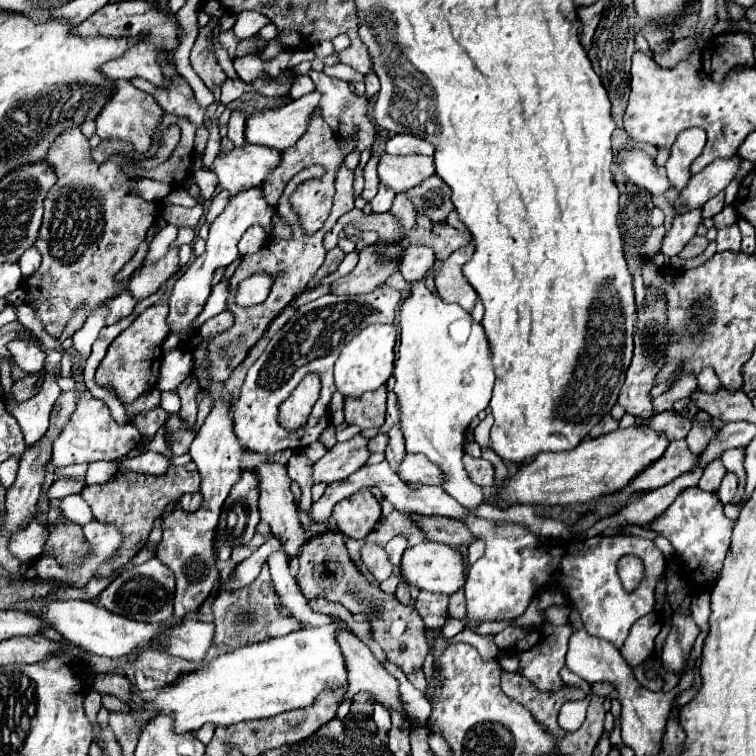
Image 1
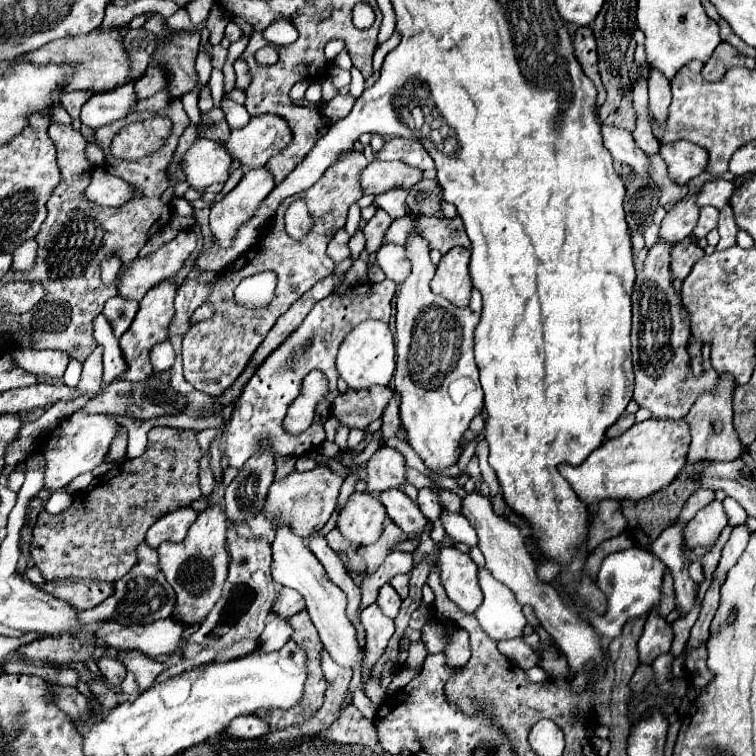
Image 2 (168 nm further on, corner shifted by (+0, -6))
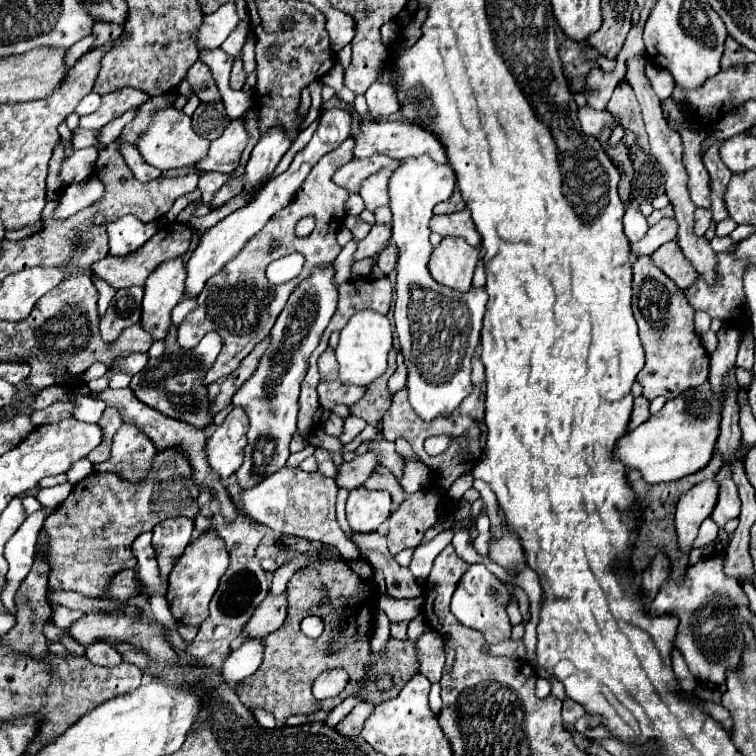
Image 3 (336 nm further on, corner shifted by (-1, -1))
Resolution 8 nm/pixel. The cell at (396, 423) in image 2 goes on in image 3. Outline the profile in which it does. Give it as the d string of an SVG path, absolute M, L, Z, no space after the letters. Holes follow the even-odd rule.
M398 356L398 368L390 376L390 380L388 380L388 392L390 392L390 396L394 396L404 386L406 386L406 366L402 364L402 356Z

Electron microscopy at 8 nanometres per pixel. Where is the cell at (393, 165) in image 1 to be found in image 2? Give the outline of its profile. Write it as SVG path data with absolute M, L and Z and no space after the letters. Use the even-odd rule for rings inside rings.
M373 161L359 173L359 183L363 195L377 195L387 191L387 187L411 189L423 179L421 171L407 167L401 161Z

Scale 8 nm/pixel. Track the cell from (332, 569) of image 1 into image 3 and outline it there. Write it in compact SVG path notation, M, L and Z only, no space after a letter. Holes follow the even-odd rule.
M286 594L268 596L252 614L248 624L244 626L246 636L258 636L264 638L266 634L278 630L282 622L286 620Z

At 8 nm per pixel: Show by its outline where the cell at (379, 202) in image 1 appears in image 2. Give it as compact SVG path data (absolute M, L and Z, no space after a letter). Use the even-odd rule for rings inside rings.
M377 211L377 215L363 227L365 251L367 253L377 253L379 251L379 247L385 241L385 231L389 229L391 223L393 223L393 219L385 211Z

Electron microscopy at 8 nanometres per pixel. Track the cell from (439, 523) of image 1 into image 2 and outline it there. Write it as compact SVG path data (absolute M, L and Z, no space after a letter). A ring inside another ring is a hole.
M393 487L393 489L381 491L379 501L387 507L387 515L391 517L391 521L397 527L401 527L405 533L413 533L413 531L423 533L423 531L427 531L429 521L425 519L425 515L417 507L417 503L411 501L401 489Z

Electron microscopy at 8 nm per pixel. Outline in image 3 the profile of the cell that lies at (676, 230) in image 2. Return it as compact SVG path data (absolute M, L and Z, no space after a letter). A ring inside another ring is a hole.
M662 218L658 224L650 226L650 230L646 232L646 236L632 244L632 252L636 256L642 256L642 254L654 254L662 244L674 240L678 234L678 222L676 218Z

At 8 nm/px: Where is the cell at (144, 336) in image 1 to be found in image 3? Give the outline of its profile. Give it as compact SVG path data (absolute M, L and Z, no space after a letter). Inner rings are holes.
M182 258L160 264L146 280L144 302L142 302L142 328L154 338L162 340L168 326L172 324L170 312L180 302L184 290L186 270Z

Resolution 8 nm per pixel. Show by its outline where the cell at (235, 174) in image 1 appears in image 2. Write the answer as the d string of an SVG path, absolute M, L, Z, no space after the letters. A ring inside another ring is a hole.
M197 139L181 159L181 169L189 185L203 191L211 183L227 181L231 159L221 143L209 139Z

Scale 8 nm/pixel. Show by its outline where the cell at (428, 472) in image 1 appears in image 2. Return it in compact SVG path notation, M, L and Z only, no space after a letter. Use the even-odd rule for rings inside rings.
M381 447L367 461L367 491L381 493L389 487L401 487L405 483L405 459L399 451Z

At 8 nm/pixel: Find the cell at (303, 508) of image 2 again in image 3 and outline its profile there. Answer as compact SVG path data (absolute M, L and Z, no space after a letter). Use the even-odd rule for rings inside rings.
M284 466L276 474L262 480L258 486L244 490L240 494L242 512L248 514L252 520L272 528L278 534L294 534L306 540L328 542L336 546L344 560L358 560L360 552L354 542L340 530L336 520L336 494L338 486L334 478L326 478L320 472L304 472L302 468L288 468Z

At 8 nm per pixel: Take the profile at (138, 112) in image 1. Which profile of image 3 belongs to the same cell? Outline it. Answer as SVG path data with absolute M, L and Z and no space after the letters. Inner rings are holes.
M90 92L80 104L78 104L78 108L76 108L76 112L80 114L80 116L86 116L86 114L92 114L94 110L98 110L98 106L102 104L102 96L98 96L96 92Z

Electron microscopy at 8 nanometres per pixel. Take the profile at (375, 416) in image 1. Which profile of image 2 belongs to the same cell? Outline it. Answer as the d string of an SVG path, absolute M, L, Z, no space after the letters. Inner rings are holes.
M363 387L339 393L331 403L331 415L349 427L365 429L383 415L385 405L393 397L389 387Z

